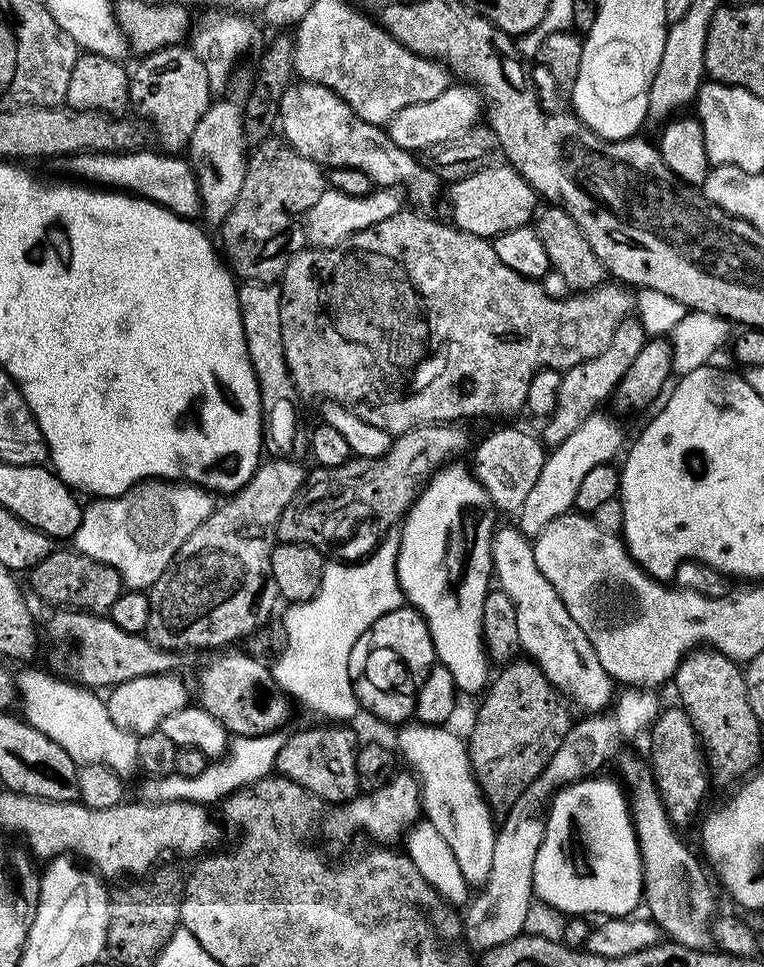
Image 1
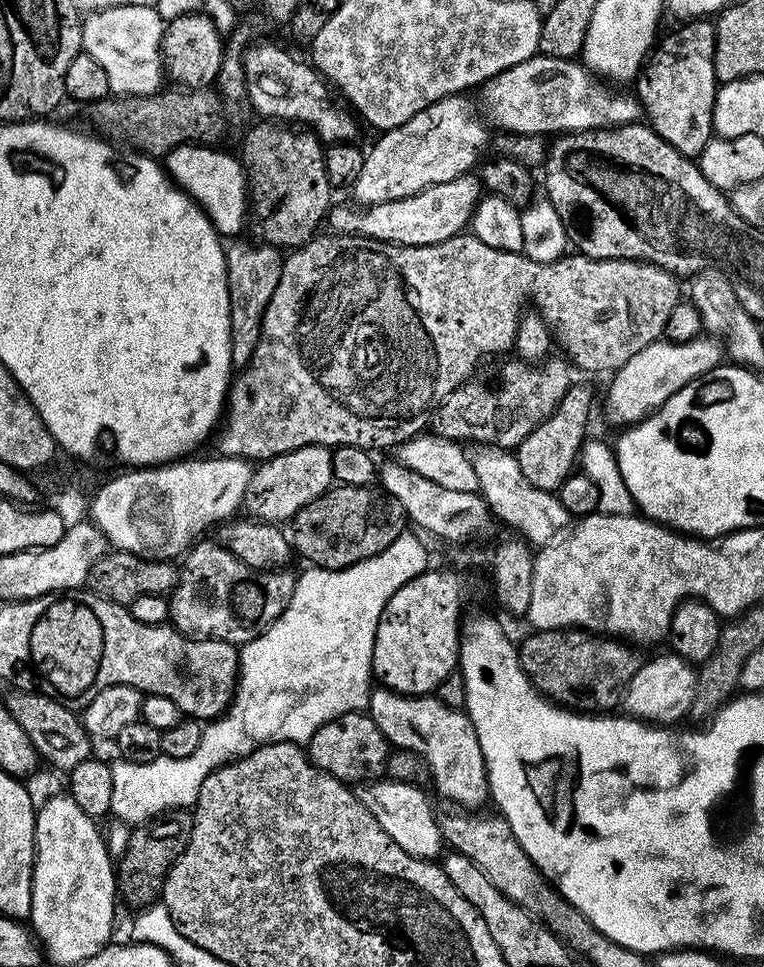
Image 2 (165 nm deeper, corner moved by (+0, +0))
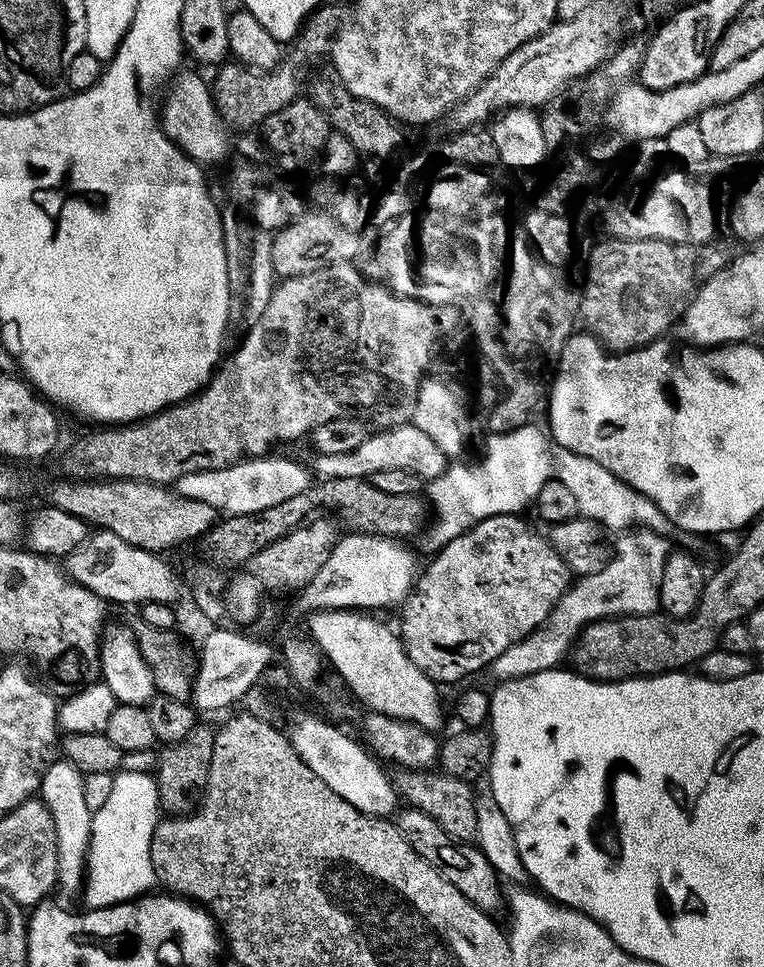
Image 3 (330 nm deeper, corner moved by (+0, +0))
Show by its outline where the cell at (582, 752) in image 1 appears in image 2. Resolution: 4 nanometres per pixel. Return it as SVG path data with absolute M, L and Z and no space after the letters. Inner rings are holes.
M665 653L650 661L643 661L637 674L634 674L625 688L622 708L633 719L670 726L679 723L680 718L686 718L691 713L697 696L697 669L676 653Z

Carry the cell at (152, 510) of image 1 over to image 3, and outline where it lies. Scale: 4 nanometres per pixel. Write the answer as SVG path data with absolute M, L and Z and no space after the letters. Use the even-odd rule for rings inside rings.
M272 455L245 458L218 470L186 474L176 481L175 491L186 498L198 498L198 502L210 502L210 506L214 506L220 514L250 515L270 506L278 506L285 502L286 498L306 490L310 485L310 479L302 465Z

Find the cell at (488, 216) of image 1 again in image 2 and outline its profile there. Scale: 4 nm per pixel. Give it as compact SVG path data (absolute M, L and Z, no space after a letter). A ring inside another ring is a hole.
M479 175L459 176L450 182L432 184L406 198L387 200L352 209L348 204L337 203L329 211L326 224L333 233L341 236L365 236L391 244L426 246L446 242L452 236L461 235L471 225L476 204L482 199Z

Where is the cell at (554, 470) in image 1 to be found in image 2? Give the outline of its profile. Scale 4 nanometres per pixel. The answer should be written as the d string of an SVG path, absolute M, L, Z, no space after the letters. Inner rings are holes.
M701 334L685 344L676 344L665 338L658 339L646 346L646 350L638 350L638 354L634 354L626 366L611 373L612 385L608 388L604 408L608 411L609 418L619 426L639 424L658 411L674 393L682 390L682 386L721 367L725 356L721 341L708 334Z

